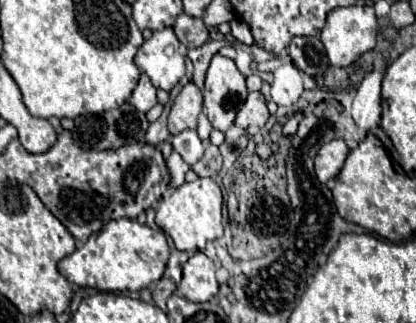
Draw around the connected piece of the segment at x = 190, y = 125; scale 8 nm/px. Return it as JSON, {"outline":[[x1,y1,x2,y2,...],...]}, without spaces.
{"outline":[[190,81,182,87,168,115,168,131,176,135,184,129,196,129,198,115,202,111,202,91]]}

